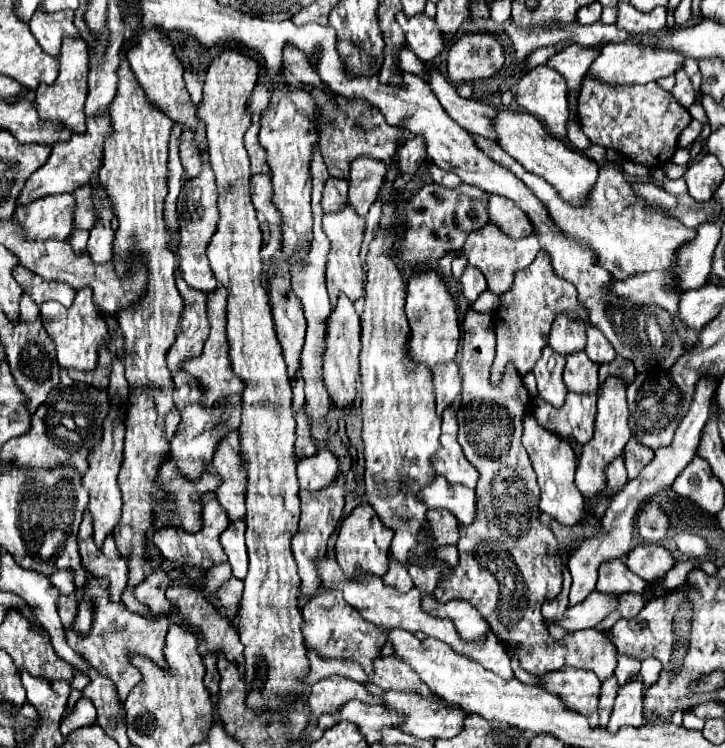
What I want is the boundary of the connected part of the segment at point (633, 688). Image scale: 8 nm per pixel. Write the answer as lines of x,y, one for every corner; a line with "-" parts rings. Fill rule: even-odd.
635,675
619,689
607,729
615,731
629,723
633,723
633,727
643,725
641,711
643,711
643,679
641,675

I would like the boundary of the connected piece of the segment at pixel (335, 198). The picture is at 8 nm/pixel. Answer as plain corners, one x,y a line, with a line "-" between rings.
329,179
325,183
325,191
323,191
323,211
325,213
335,213
337,209
343,209
349,205
347,199
347,181
345,179

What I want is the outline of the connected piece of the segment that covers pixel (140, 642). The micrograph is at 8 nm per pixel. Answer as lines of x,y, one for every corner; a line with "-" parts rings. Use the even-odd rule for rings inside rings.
85,571
85,575
87,575
87,585
85,585
83,601
93,601
93,629
85,637
77,637
77,633
73,633
73,629
67,629
73,623
73,609
77,609
77,601
81,601
81,599
75,593
73,595
59,595
57,605
59,605
59,615
63,621
65,633
67,633
67,643
81,657
85,657
99,673
103,673
105,677
115,681
119,697
121,697
121,701
125,701
127,693
141,681
139,669
133,667
129,661
129,653
147,655
151,661
155,661
157,665
163,667
165,665
163,647
165,647
169,617
161,615
157,619
145,619
139,613
131,613
123,603
109,601
109,579
93,577
89,571

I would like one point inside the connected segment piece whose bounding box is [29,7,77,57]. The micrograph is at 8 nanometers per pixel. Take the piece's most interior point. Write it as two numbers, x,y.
48,28

